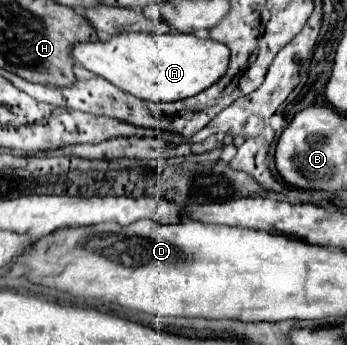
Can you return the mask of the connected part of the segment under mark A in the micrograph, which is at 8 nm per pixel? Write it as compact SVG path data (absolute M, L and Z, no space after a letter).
M128 32L110 36L108 40L76 42L70 50L70 56L86 70L106 78L136 98L152 102L174 102L190 98L222 78L228 68L230 50L216 40L198 38L194 34Z

